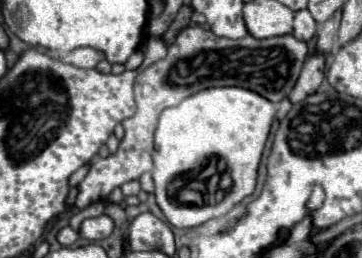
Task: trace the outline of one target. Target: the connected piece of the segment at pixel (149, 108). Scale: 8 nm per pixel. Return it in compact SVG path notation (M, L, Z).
M190 25L176 41L170 45L168 55L138 73L134 83L134 95L136 95L136 113L122 121L126 133L120 141L120 147L116 153L108 157L94 155L88 161L88 175L78 185L76 195L76 209L84 209L94 201L102 201L110 195L112 189L120 187L126 181L140 179L142 173L152 169L152 149L154 149L154 129L158 125L158 117L166 107L178 105L184 97L190 97L202 89L208 87L224 87L224 85L236 85L250 91L256 91L258 95L266 97L272 103L282 101L290 95L302 63L308 55L308 45L304 41L298 41L294 35L282 35L282 37L270 37L270 39L256 39L252 35L246 35L244 39L224 39L212 35L212 31Z

